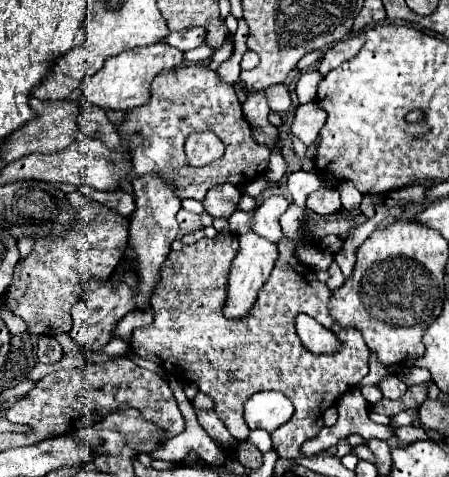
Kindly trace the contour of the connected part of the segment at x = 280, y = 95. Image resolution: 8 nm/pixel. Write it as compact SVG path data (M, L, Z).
M276 84L276 86L266 88L266 98L268 98L268 106L274 112L286 112L290 108L290 104L292 104L290 92L286 90L284 84Z

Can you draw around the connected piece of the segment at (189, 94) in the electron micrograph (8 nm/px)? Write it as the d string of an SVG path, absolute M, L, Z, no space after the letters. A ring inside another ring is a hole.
M190 64L180 70L158 74L150 90L150 102L146 106L128 110L128 120L120 126L122 138L130 134L130 130L140 130L140 134L146 138L146 146L142 146L142 150L134 150L134 176L158 174L174 188L178 198L204 200L206 192L216 184L240 184L266 174L270 150L254 140L248 122L242 116L234 86L222 82L216 72L202 64ZM202 130L214 132L224 142L226 154L218 162L196 168L186 160L184 142L188 134Z

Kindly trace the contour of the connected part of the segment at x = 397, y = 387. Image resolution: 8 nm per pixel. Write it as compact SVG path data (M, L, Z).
M388 376L388 378L384 378L384 380L378 384L378 388L382 390L384 398L400 400L400 398L404 396L404 392L406 392L408 386L406 386L400 378L396 378L396 376Z

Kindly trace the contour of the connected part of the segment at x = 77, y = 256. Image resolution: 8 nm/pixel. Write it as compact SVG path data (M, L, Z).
M80 192L68 194L68 200L78 210L76 224L68 230L66 236L38 238L30 256L16 264L14 280L4 294L10 312L26 322L30 334L54 336L70 332L70 310L82 300L84 284L92 278L106 282L110 274L114 274L126 250L130 226L130 220L126 216L98 202L92 202Z

